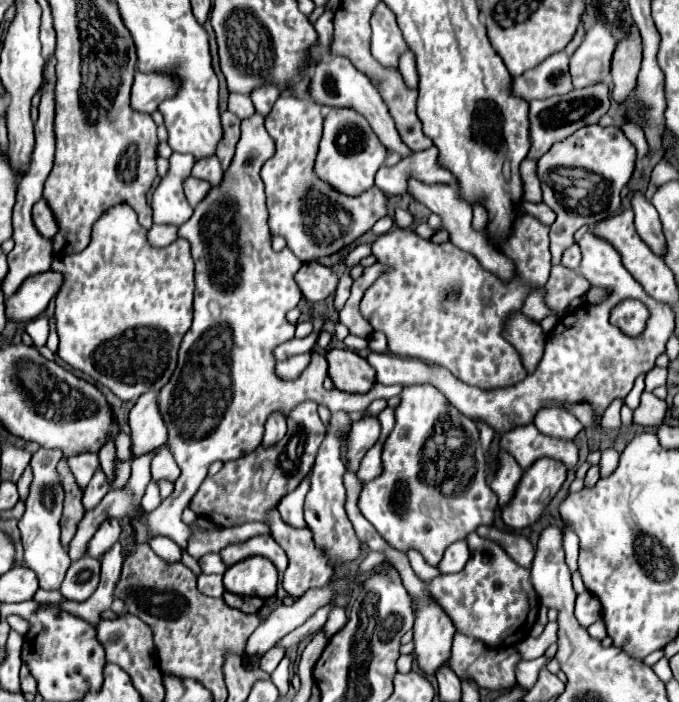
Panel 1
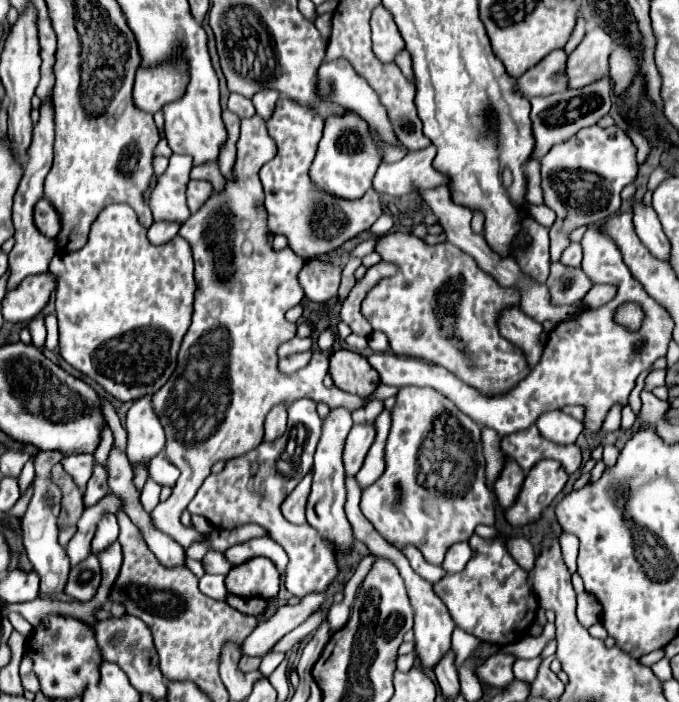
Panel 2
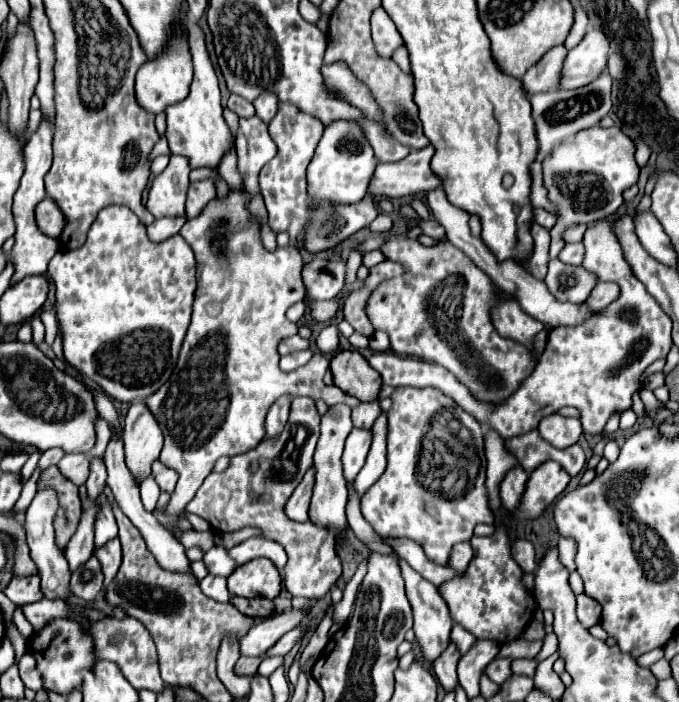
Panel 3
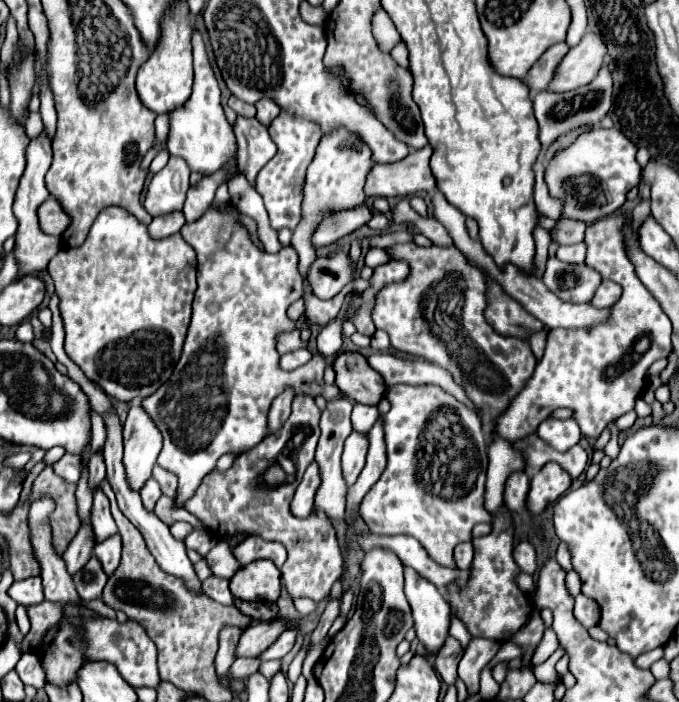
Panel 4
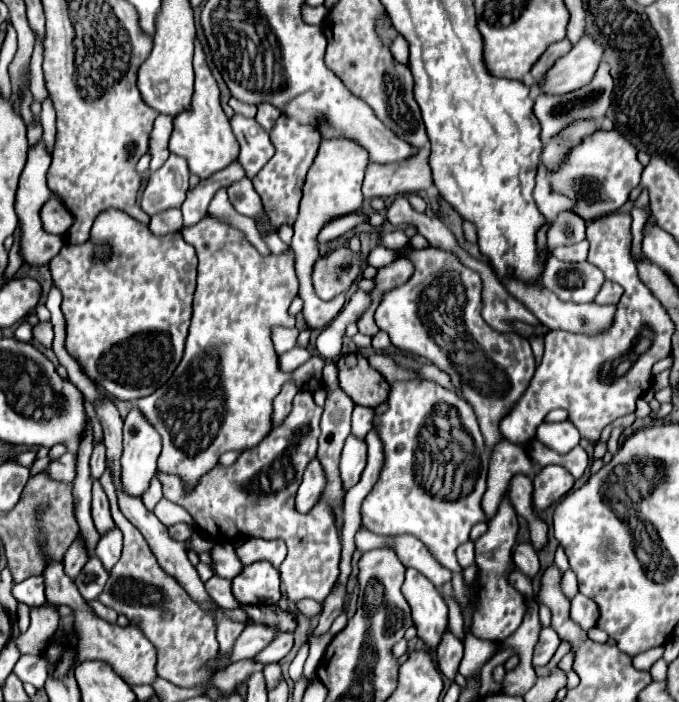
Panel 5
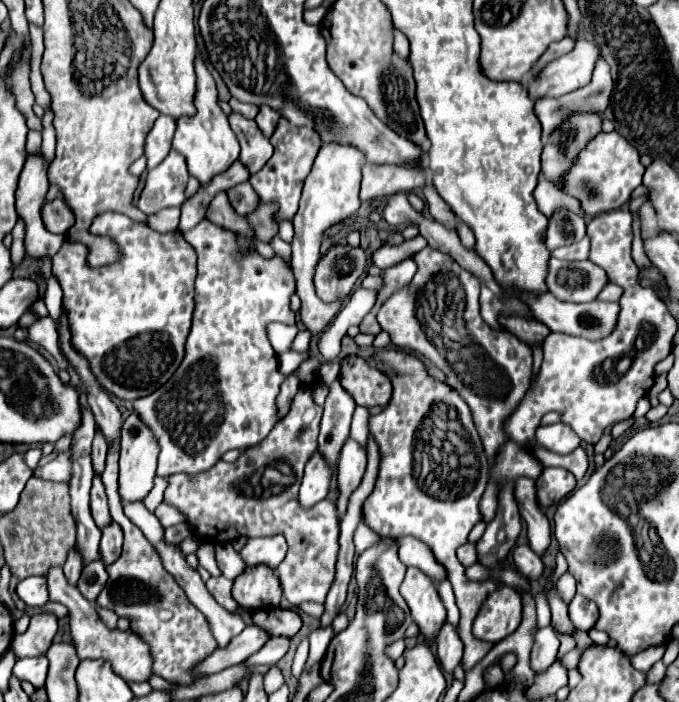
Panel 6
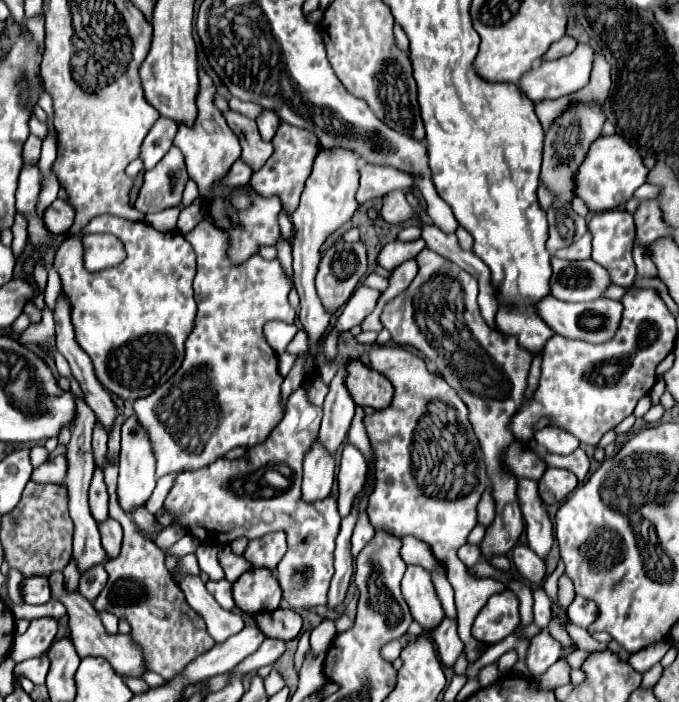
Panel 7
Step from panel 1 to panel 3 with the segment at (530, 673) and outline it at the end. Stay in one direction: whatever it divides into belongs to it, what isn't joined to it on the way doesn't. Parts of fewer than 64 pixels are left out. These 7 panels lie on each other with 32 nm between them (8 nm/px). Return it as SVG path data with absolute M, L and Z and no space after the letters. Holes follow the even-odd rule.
M512 660L510 668L512 668L514 674L528 674L528 676L534 676L536 662L534 662L534 660Z

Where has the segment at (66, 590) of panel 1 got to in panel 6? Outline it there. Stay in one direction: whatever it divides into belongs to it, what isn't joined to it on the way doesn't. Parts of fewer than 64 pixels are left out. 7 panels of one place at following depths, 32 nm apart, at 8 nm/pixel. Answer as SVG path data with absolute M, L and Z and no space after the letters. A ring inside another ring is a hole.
M92 562L88 566L84 566L82 570L82 576L78 580L78 590L82 592L82 596L86 600L96 600L98 594L102 592L104 584L108 580L108 574L106 574L106 568L102 562Z

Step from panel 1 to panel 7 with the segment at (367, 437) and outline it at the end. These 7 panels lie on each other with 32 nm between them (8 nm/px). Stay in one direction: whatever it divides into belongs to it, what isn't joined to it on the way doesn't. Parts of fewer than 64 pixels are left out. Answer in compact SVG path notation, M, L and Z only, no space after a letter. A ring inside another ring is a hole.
M348 442L342 460L340 460L340 470L338 470L338 514L346 518L354 506L356 496L360 494L362 486L366 482L366 460L364 456Z

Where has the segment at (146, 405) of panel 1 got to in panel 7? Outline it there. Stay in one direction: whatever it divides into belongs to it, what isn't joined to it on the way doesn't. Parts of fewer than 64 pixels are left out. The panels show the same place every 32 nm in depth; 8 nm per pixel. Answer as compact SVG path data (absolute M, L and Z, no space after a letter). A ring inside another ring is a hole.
M128 418L122 424L122 452L120 452L120 476L118 476L118 504L120 508L130 516L130 512L138 506L144 506L146 500L152 496L154 486L156 486L156 476L154 476L154 468L156 468L156 458L154 452L150 448L150 440L146 436L146 432L140 428L136 418Z

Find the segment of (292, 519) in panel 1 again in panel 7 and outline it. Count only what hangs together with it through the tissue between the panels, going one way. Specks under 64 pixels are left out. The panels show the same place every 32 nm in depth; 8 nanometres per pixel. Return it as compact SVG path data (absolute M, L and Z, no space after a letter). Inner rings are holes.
M318 440L304 452L304 500L316 502L330 494L336 478L336 458Z

